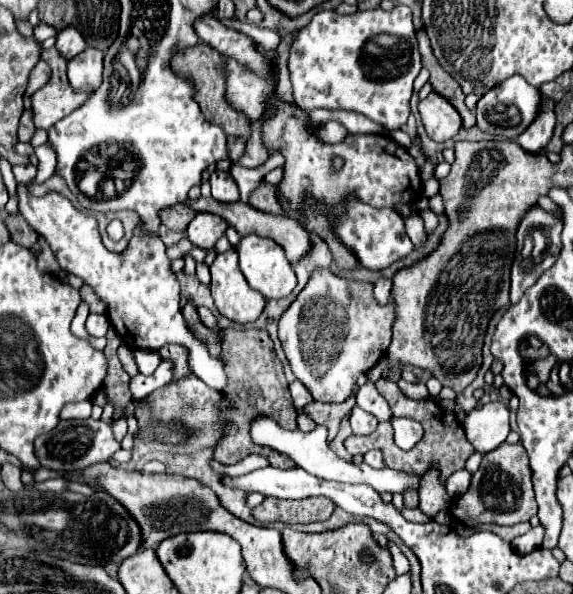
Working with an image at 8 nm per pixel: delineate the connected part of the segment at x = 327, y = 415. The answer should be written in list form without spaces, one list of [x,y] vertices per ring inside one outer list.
[[[352,393],[350,399],[346,399],[344,403],[320,403],[320,401],[312,401],[312,405],[306,405],[300,413],[306,413],[314,423],[322,423],[328,427],[327,441],[331,442],[336,433],[338,433],[338,427],[340,427],[340,421],[344,415],[350,413],[350,409],[355,406],[356,397]]]

